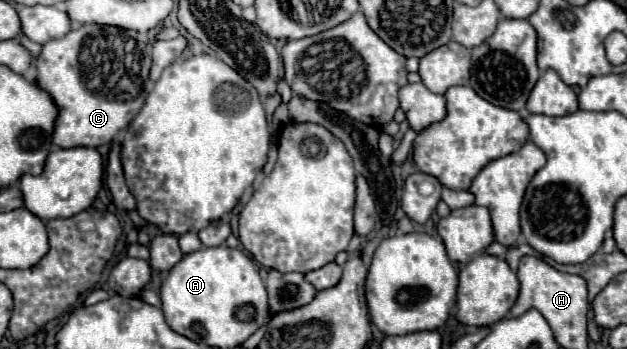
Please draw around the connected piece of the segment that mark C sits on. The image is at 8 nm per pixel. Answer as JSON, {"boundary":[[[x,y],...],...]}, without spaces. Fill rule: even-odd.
{"boundary":[[[82,25],[70,31],[62,39],[54,39],[42,47],[42,55],[36,59],[38,85],[54,99],[60,115],[54,125],[52,141],[58,147],[100,147],[110,143],[128,123],[136,117],[146,101],[146,81],[150,75],[148,39],[136,31],[112,27],[112,25]]]}

